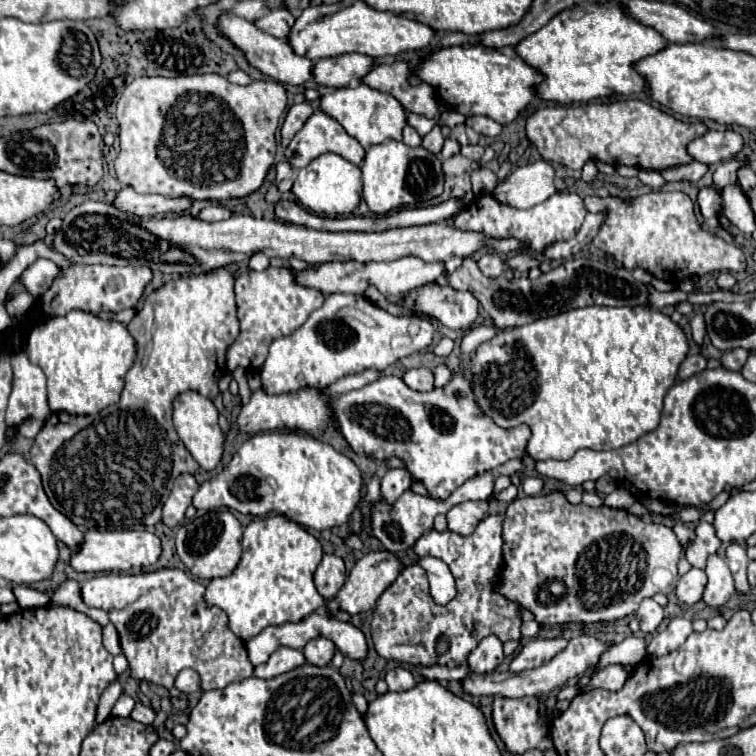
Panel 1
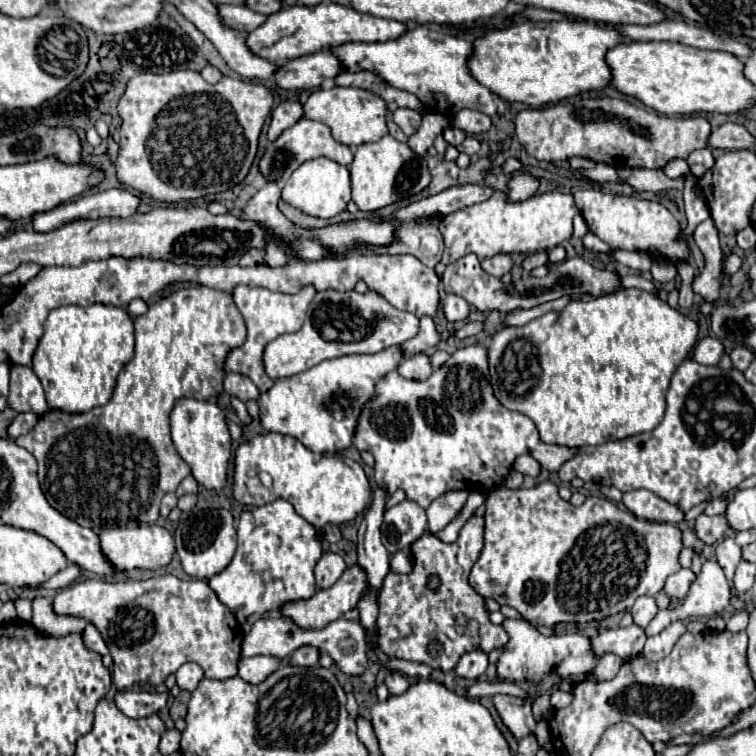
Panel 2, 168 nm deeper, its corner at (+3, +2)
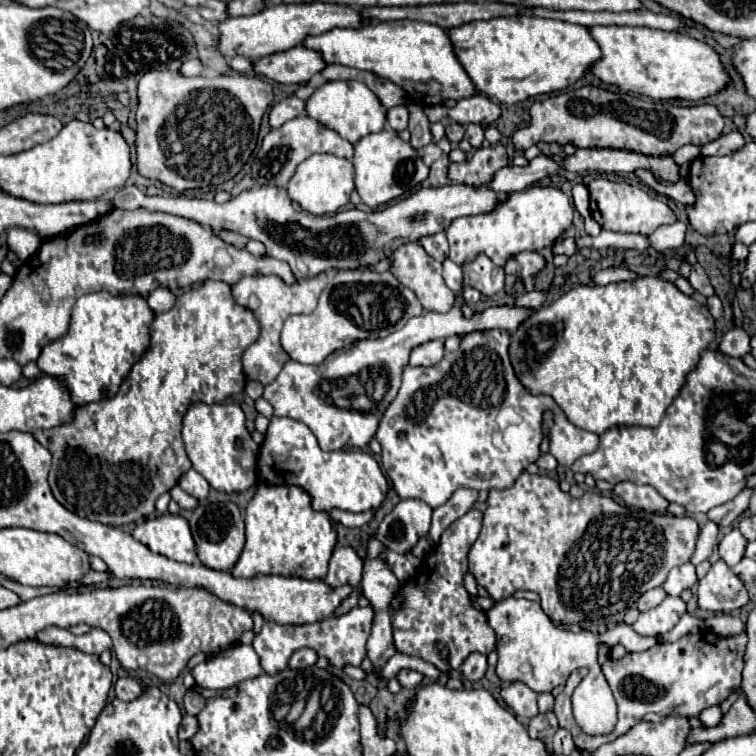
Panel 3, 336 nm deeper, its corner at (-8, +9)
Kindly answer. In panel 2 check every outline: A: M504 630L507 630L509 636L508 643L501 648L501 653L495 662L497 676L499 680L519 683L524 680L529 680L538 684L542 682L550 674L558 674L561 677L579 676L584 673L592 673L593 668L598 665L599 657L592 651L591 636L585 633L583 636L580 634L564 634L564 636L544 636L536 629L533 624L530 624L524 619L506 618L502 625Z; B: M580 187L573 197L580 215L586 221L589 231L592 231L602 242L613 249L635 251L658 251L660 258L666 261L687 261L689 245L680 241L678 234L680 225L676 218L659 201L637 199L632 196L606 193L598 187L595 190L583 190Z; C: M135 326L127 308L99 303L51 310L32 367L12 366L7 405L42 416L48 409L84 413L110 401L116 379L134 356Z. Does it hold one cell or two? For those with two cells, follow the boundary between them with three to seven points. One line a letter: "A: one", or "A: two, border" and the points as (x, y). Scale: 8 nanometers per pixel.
A: one
B: one
C: two, border (31, 367), (31, 370), (41, 384), (45, 401), (49, 408)

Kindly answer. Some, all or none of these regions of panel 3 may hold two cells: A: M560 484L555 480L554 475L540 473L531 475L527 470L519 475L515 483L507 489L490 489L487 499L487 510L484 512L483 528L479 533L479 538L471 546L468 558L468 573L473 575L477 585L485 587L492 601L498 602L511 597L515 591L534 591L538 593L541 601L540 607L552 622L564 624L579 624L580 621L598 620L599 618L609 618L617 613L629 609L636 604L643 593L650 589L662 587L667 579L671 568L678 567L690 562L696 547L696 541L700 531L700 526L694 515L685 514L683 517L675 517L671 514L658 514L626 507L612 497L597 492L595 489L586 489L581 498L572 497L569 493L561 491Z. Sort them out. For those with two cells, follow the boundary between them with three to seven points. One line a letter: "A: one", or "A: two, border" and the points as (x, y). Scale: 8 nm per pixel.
A: one

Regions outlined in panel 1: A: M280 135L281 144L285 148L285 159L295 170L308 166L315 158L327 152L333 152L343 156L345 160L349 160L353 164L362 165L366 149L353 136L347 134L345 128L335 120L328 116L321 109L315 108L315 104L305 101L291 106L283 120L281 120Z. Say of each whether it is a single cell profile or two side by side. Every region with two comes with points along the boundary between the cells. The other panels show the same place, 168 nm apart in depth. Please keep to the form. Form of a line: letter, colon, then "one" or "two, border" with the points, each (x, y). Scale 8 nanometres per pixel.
A: two, border (315, 109), (294, 134), (286, 148)

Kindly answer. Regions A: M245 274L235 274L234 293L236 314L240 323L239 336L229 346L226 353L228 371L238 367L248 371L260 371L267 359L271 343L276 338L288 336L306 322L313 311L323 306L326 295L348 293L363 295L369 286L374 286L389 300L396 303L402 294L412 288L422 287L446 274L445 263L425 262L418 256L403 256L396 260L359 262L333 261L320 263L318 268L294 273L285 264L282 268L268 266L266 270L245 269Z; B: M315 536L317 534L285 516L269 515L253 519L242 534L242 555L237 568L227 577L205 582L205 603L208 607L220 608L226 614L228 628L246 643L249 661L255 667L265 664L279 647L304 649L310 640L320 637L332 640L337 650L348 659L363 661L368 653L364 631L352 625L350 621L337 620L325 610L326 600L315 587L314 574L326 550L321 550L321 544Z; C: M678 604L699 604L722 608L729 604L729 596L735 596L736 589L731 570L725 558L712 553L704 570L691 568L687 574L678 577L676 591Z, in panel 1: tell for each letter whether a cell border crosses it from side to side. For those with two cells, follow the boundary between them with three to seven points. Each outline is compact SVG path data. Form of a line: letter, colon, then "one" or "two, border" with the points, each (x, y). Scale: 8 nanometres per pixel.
A: two, border (295, 273), (294, 277), (301, 284), (314, 287), (325, 295)
B: two, border (324, 610), (313, 611), (298, 622), (287, 621), (278, 625), (269, 625), (245, 642)
C: two, border (704, 570), (707, 581), (703, 588), (703, 602)

